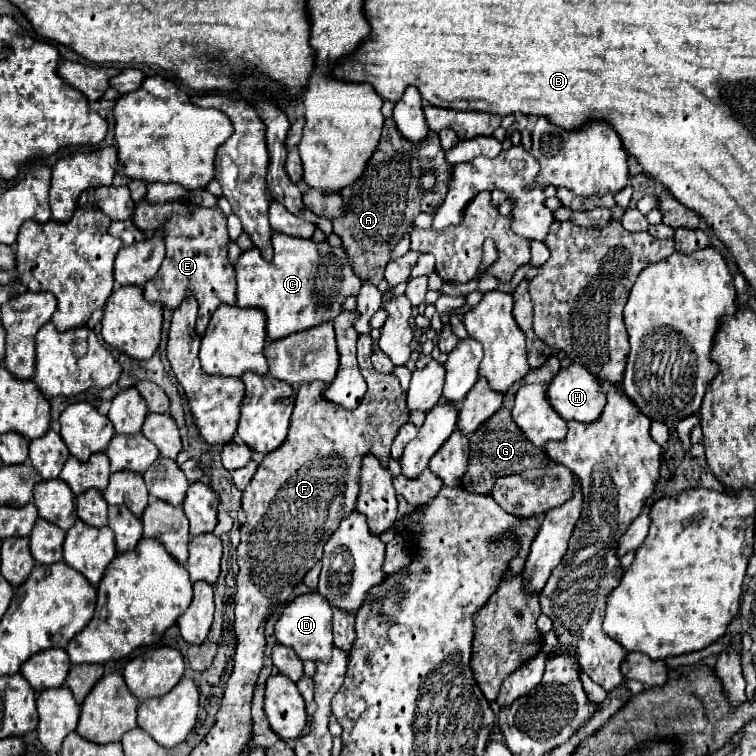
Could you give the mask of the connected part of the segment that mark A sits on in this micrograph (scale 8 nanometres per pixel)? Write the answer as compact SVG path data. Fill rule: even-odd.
M386 123L382 141L368 161L362 179L340 193L348 203L348 215L334 221L334 233L342 239L350 265L360 281L374 281L374 285L380 283L390 251L412 227L418 213L434 213L442 205L446 197L444 185L448 191L450 177L450 163L444 159L444 151L436 137L426 137L422 143L414 145L404 139L392 123ZM424 171L434 171L438 177L438 185L432 193L424 193L418 187L418 177Z

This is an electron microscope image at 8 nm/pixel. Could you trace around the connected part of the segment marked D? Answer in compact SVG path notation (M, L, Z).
M306 593L296 597L294 601L290 601L280 619L276 621L274 627L274 637L278 643L294 649L294 653L302 659L302 661L330 661L332 657L332 629L330 629L330 621L332 621L332 607L328 605L328 601L318 595L318 593Z

